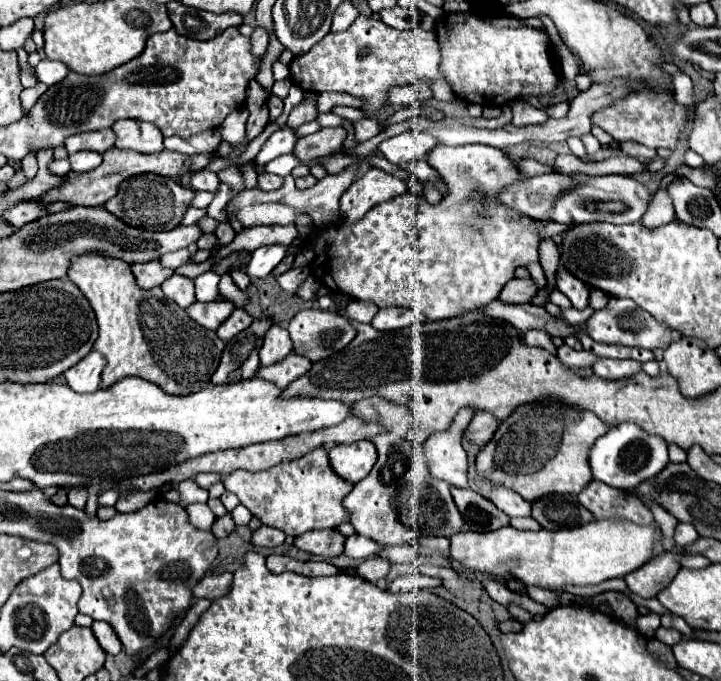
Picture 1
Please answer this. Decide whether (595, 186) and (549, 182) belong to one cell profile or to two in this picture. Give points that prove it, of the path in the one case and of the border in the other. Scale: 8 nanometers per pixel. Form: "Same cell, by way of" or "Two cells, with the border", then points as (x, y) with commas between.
Two cells, with the border (551, 221), (550, 209), (554, 199), (571, 186), (571, 179), (568, 176)

